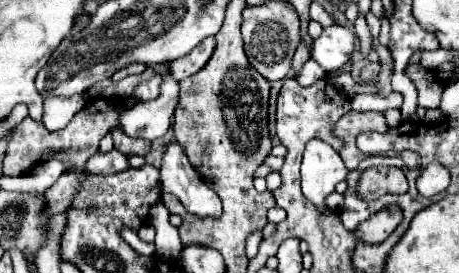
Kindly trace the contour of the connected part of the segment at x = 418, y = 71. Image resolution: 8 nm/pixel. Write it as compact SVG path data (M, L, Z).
M409 64L407 76L415 82L418 92L418 106L426 109L435 109L439 106L443 84L435 78L435 74L421 64Z

